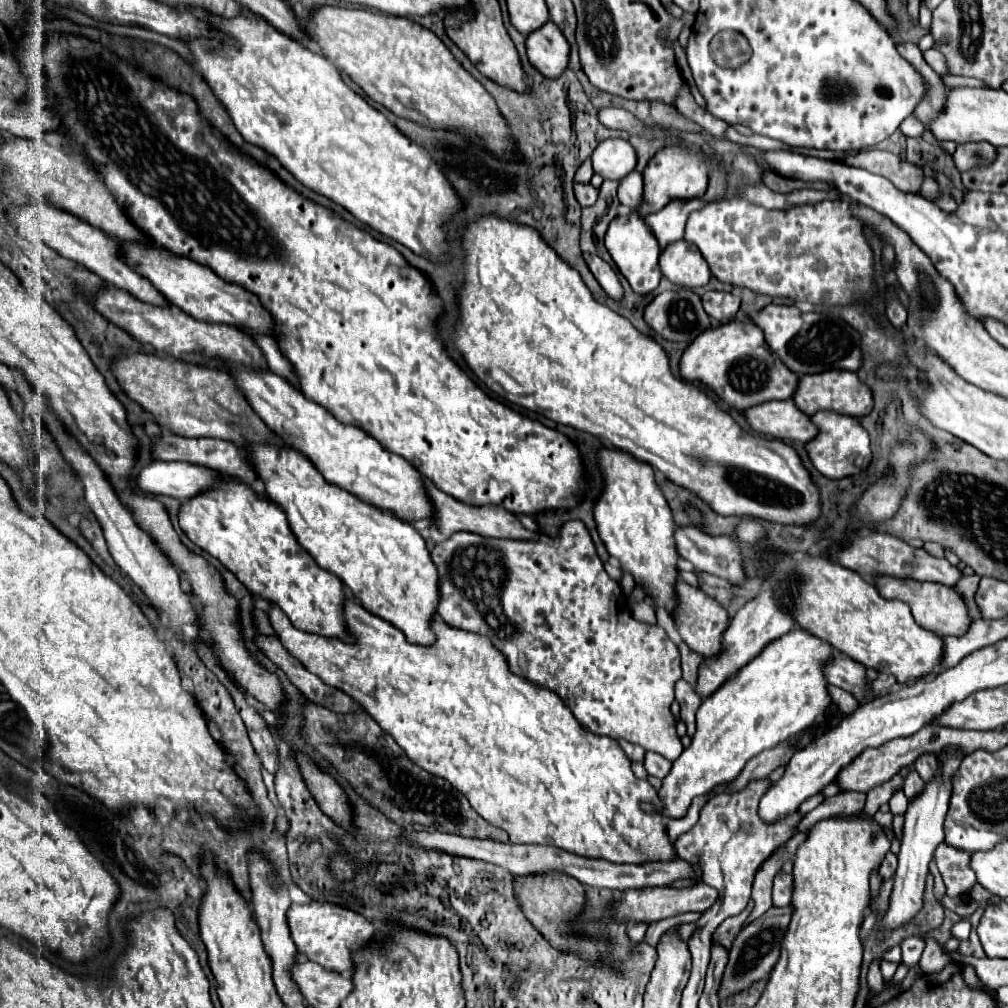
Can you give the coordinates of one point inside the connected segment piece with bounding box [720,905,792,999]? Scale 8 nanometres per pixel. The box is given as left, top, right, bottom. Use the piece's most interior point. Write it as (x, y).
(754, 953)

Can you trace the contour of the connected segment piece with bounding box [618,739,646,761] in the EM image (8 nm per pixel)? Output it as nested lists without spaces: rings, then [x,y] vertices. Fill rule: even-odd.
[[[618,739],[618,745],[626,751],[626,757],[630,759],[630,761],[644,761],[644,749],[640,747],[640,745],[634,745],[634,743],[630,743],[630,741],[626,741],[626,739]]]

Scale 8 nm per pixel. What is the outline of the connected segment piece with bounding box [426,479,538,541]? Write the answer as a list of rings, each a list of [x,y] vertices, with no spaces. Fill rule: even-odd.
[[[426,479],[426,489],[430,493],[430,501],[434,505],[434,511],[436,511],[436,519],[434,519],[434,525],[438,527],[438,531],[444,535],[444,537],[450,537],[458,531],[468,531],[468,533],[476,533],[476,535],[482,535],[482,537],[494,537],[494,539],[524,539],[524,541],[530,541],[530,539],[536,539],[538,533],[532,533],[528,531],[526,527],[520,525],[518,517],[502,507],[492,507],[492,505],[484,505],[484,507],[474,507],[474,505],[466,505],[462,501],[456,501],[454,497],[446,495],[444,491],[436,489],[432,481]]]

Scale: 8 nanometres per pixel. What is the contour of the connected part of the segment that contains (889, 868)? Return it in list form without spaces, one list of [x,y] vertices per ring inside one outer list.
[[[888,851],[888,853],[884,855],[884,859],[882,859],[882,863],[880,863],[878,871],[882,873],[882,877],[884,877],[884,879],[888,879],[888,877],[892,877],[892,875],[894,875],[894,871],[896,871],[896,855],[894,855],[892,851]]]

